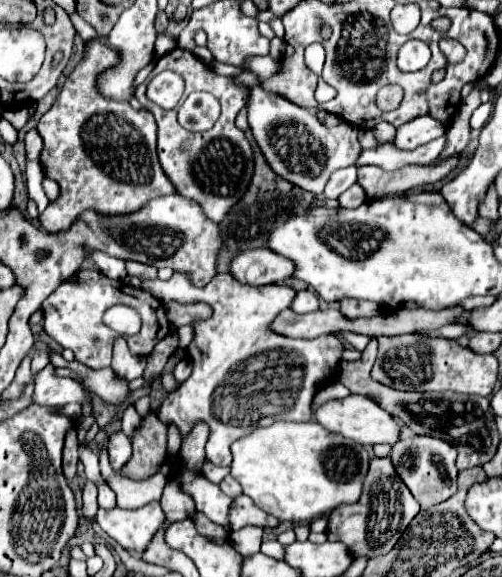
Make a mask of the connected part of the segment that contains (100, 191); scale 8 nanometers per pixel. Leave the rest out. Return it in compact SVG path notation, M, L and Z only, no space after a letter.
M99 40L87 42L85 56L67 76L55 104L37 122L37 132L43 138L43 150L39 158L43 174L59 184L59 198L51 202L39 216L41 226L47 232L69 228L69 224L73 224L73 220L77 220L77 214L81 214L85 208L93 208L101 214L129 214L141 208L151 198L173 194L173 184L169 184L169 178L157 164L157 124L153 120L153 114L145 110L133 110L129 104L105 98L97 90L97 76L117 66L119 60L119 52L115 52L107 44Z

